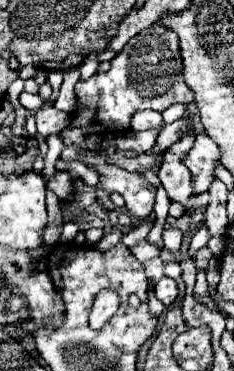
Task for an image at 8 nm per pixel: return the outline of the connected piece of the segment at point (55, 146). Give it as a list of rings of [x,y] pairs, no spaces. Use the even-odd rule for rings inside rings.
[[[51,135],[46,139],[48,151],[44,158],[44,169],[42,171],[46,180],[50,180],[55,175],[55,164],[59,159],[61,151],[64,147],[62,138],[59,135]]]

